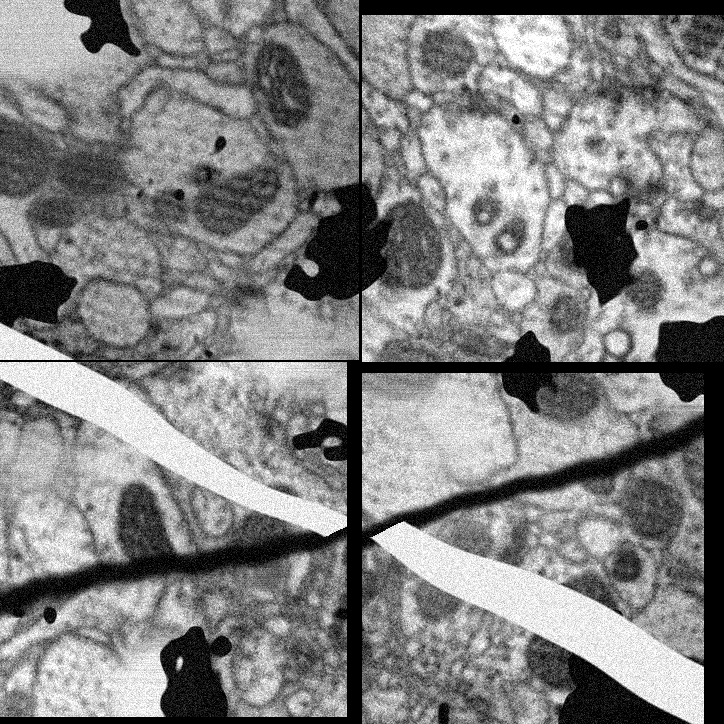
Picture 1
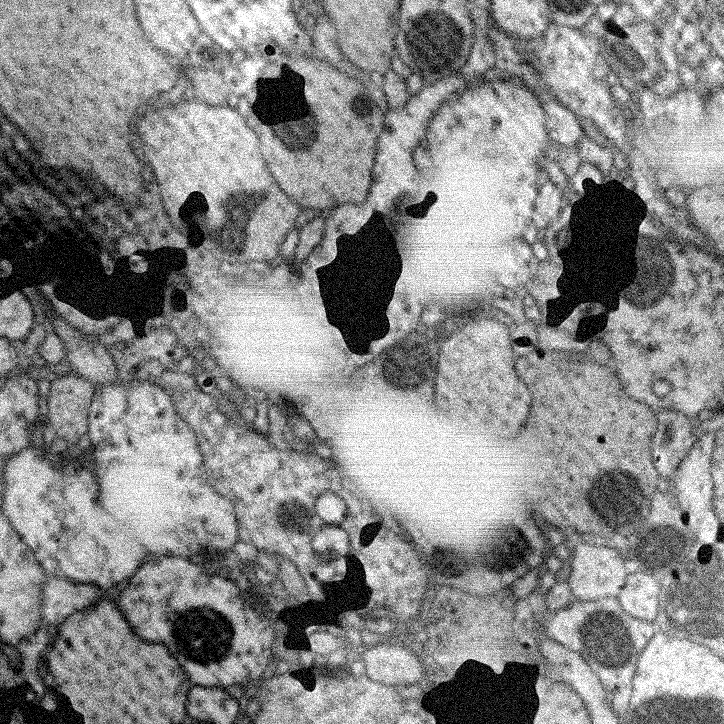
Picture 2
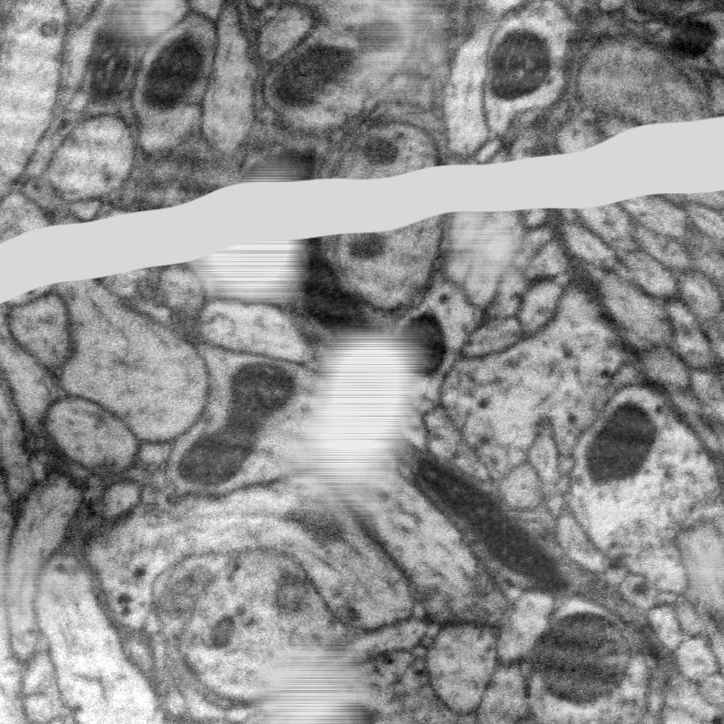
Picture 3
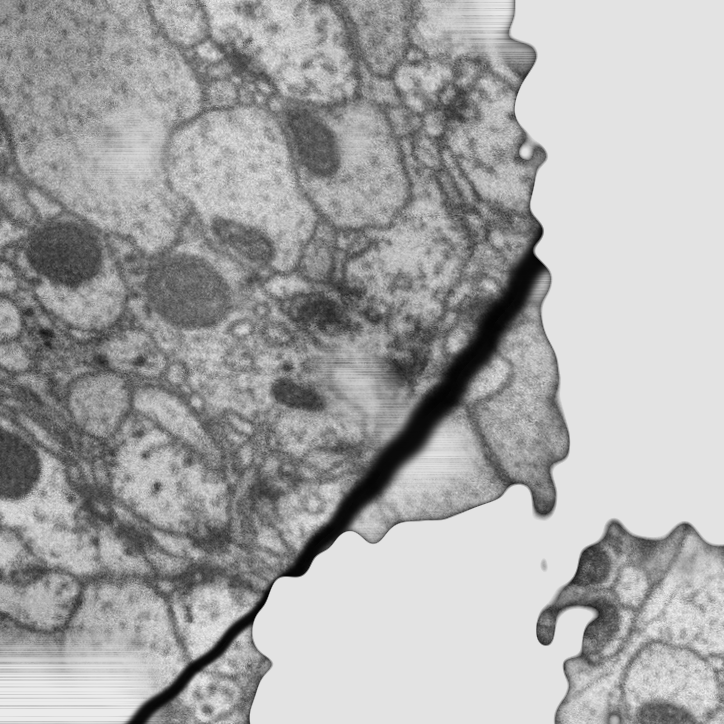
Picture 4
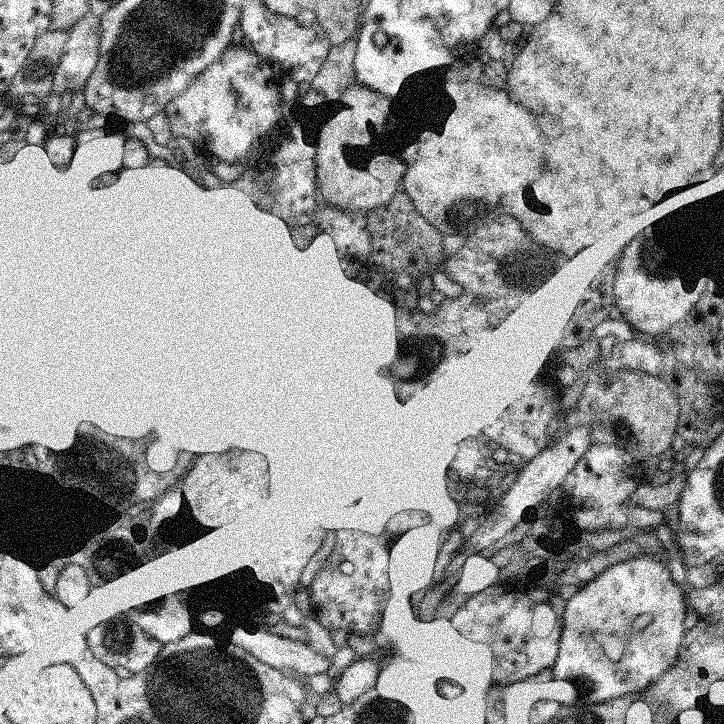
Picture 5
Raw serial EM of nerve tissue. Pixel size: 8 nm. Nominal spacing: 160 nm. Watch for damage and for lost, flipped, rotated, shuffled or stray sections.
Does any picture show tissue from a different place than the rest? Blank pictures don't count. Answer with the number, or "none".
3

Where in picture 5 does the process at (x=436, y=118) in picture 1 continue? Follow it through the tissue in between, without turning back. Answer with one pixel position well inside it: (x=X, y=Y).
(x=234, y=100)

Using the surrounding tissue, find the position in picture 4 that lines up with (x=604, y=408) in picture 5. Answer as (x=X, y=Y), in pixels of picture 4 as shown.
(x=146, y=392)

